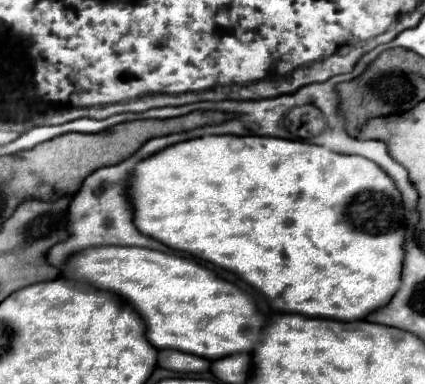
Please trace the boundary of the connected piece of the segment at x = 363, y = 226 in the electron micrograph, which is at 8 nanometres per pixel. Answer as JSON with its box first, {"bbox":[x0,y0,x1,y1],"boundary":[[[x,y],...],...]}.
{"bbox":[130,135,406,321],"boundary":[[[204,135],[204,137],[198,137],[198,139],[190,139],[190,141],[182,141],[182,143],[176,143],[176,145],[170,145],[142,161],[138,161],[134,165],[134,177],[130,177],[130,205],[134,205],[134,225],[136,229],[142,233],[142,235],[148,235],[148,237],[154,237],[158,241],[162,241],[164,245],[172,247],[172,249],[180,249],[180,251],[186,251],[198,259],[204,259],[212,265],[218,265],[222,269],[228,269],[236,275],[240,275],[246,283],[250,283],[258,293],[262,293],[266,297],[266,301],[270,303],[270,307],[274,311],[280,311],[280,313],[300,313],[300,315],[306,315],[306,317],[324,317],[324,319],[336,319],[336,321],[358,321],[358,319],[364,319],[368,313],[384,307],[392,295],[396,293],[398,285],[400,285],[400,271],[402,271],[402,245],[404,245],[404,231],[406,231],[406,217],[404,217],[404,211],[402,211],[402,197],[400,197],[400,191],[396,189],[396,185],[392,183],[392,179],[382,171],[378,169],[378,165],[374,165],[370,159],[364,159],[364,157],[358,157],[358,155],[338,155],[326,147],[318,147],[314,143],[308,143],[308,141],[290,141],[290,139],[272,139],[272,137],[236,137],[236,135]]]}

